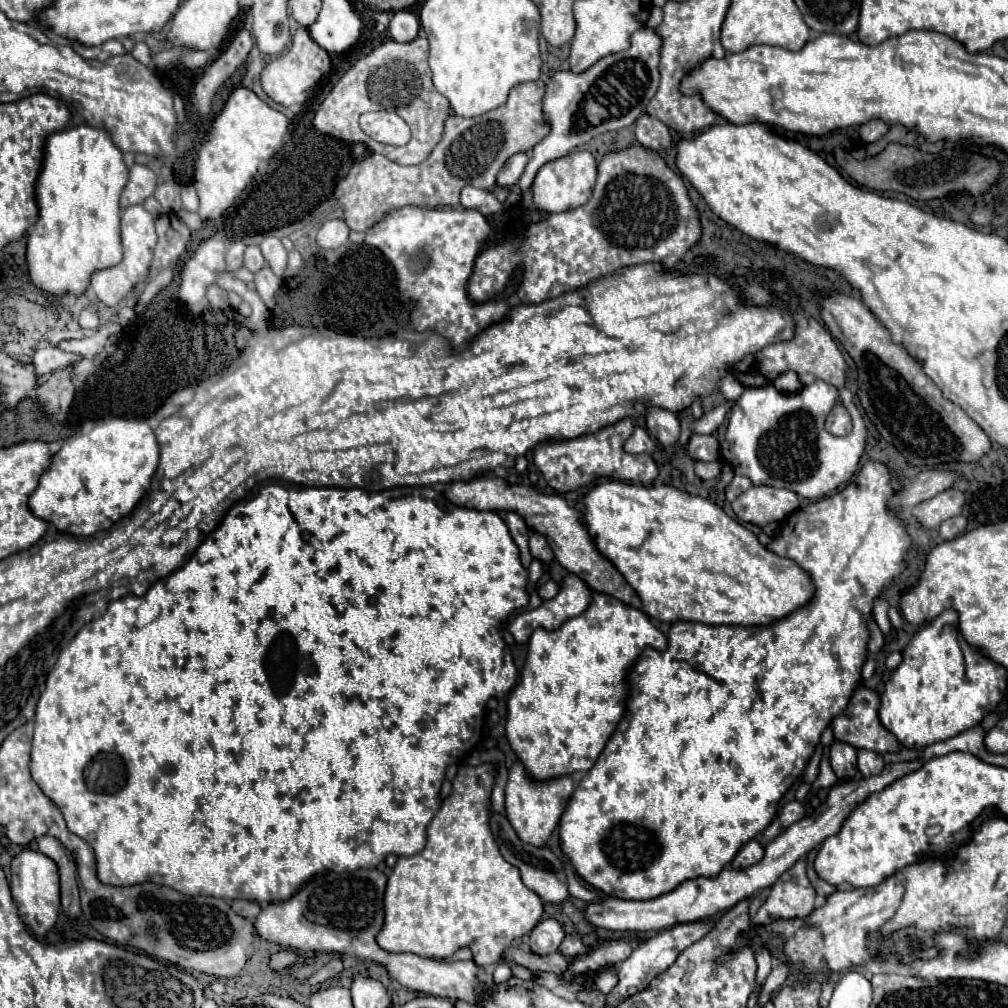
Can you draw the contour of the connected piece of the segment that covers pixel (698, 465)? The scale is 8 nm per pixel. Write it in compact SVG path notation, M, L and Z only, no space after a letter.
M694 461L694 471L700 479L716 479L720 475L720 467L714 467L706 461Z

